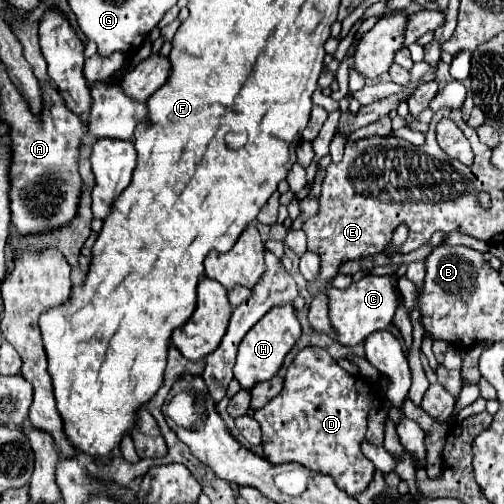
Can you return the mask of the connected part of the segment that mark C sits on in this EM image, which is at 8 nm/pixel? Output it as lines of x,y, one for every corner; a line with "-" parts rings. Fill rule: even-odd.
401,268
395,276
365,276
359,282
353,282
347,290
337,290
329,286
329,318
333,328
339,334
339,344
343,346
357,346
365,342
365,338
377,330
385,330
395,316
399,306
401,292
397,288
397,280
403,276

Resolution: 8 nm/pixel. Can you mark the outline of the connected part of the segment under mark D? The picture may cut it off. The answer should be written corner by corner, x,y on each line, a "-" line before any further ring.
317,346
303,348
287,368
283,390
267,406
255,412
255,420
261,424
261,430
263,430
265,458
273,464
299,462
309,470
331,476
335,484
341,490
345,490
349,496
363,492
373,478
375,466
371,462
363,462
359,444
367,430
367,410
371,406
371,400
379,396
381,394
373,384
369,382
365,384
361,378
351,376
349,372
339,368
337,362
327,354
327,350

